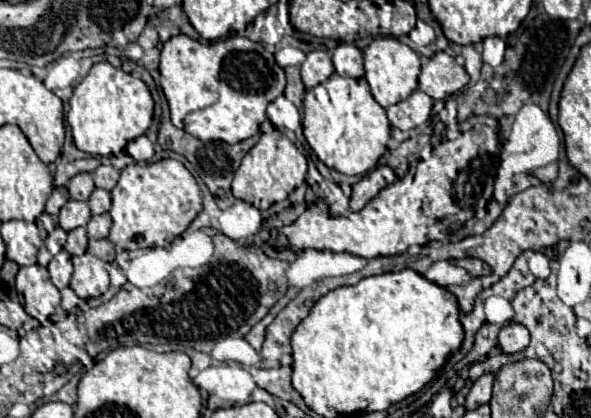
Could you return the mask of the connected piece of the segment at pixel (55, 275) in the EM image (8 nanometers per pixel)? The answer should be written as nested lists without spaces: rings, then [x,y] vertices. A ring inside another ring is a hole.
[[[61,250],[57,256],[53,256],[53,260],[49,262],[49,274],[51,274],[51,282],[57,288],[65,288],[69,286],[71,274],[73,274],[73,264],[71,264],[71,256],[67,250]]]

